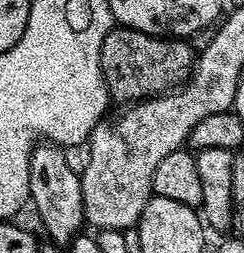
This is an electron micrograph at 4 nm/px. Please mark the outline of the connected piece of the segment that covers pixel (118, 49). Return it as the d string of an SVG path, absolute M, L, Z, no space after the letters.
M114 25L102 40L101 64L108 92L114 99L144 100L168 91L184 74L190 73L195 50L180 37L158 36L130 26Z

